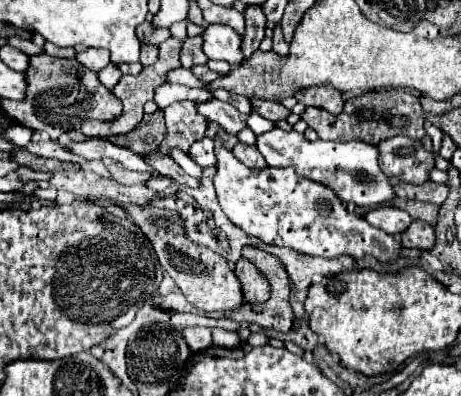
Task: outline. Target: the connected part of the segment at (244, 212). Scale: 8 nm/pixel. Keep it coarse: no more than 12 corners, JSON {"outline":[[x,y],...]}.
{"outline":[[216,143],[226,217],[304,255],[380,261],[400,243],[324,183]]}

